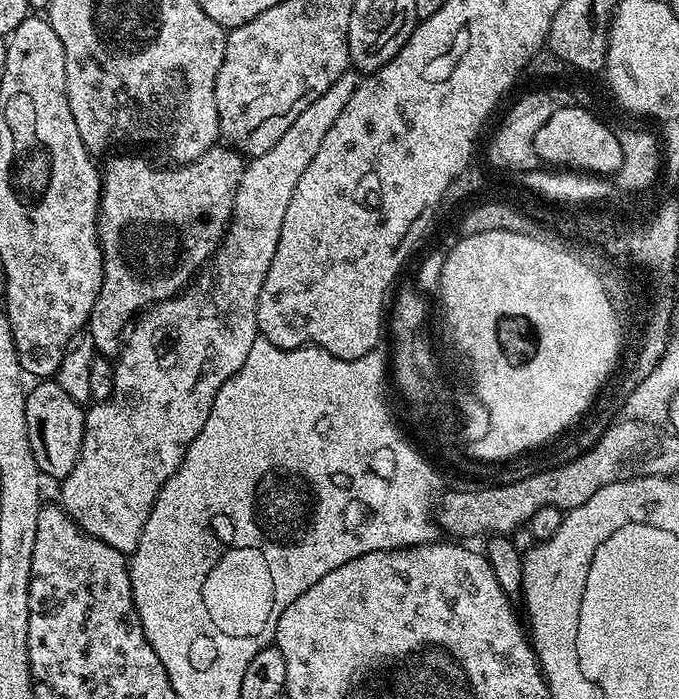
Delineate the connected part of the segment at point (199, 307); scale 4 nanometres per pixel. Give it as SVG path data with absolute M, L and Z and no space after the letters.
M349 70L342 73L323 94L318 94L318 98L314 98L314 102L310 102L310 106L306 106L306 110L302 110L302 114L298 114L298 118L294 118L293 124L290 125L290 130L286 130L286 134L282 134L282 138L278 138L278 142L274 142L274 146L270 146L270 150L266 150L266 154L253 156L245 163L244 173L238 182L238 190L234 198L232 219L228 222L228 230L224 234L224 239L220 241L219 248L210 257L208 263L196 273L195 280L183 292L180 292L170 300L164 300L160 304L153 304L131 325L130 331L127 333L118 353L118 359L114 364L116 373L114 374L112 396L108 400L93 403L85 411L84 437L82 438L82 450L78 454L78 462L74 462L74 470L70 470L70 474L65 476L59 485L59 488L61 488L58 500L66 515L83 532L98 538L102 542L106 542L106 546L114 546L114 550L125 554L130 554L135 550L142 538L142 530L146 526L146 518L150 518L150 510L154 506L162 486L176 473L182 458L186 458L186 450L190 446L190 442L194 442L194 438L198 438L202 426L206 426L206 418L210 418L210 406L214 406L214 398L218 394L218 390L222 390L224 383L234 374L238 374L238 370L242 370L242 362L246 362L246 358L250 354L250 346L254 346L254 342L258 339L256 326L258 294L262 290L262 282L266 280L266 270L270 270L270 262L274 260L274 250L278 248L278 238L282 234L282 218L286 218L286 206L290 206L290 198L294 198L294 190L298 186L298 178L302 178L302 174L306 174L306 166L310 166L311 160L314 159L314 154L318 154L318 146L322 146L322 138L326 138L326 133L330 131L330 126L334 126L334 121L338 119L338 114L342 114L342 110L346 108L346 102L350 102L350 94L354 94L357 83L358 76L355 71Z

